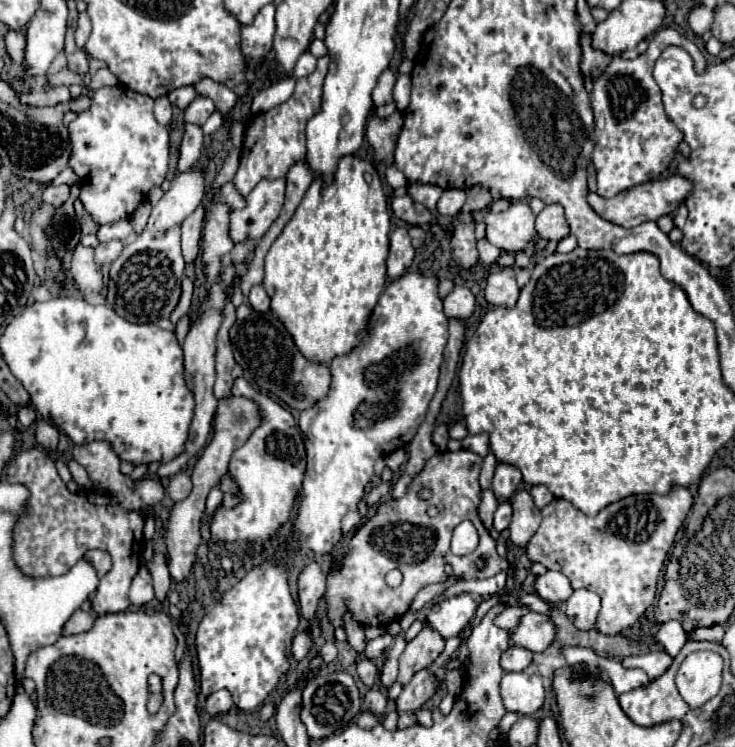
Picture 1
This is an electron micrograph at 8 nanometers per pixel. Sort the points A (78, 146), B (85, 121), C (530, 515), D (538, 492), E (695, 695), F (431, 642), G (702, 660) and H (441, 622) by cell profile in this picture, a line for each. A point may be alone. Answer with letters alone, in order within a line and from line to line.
A B
C
D
E G
F
H

